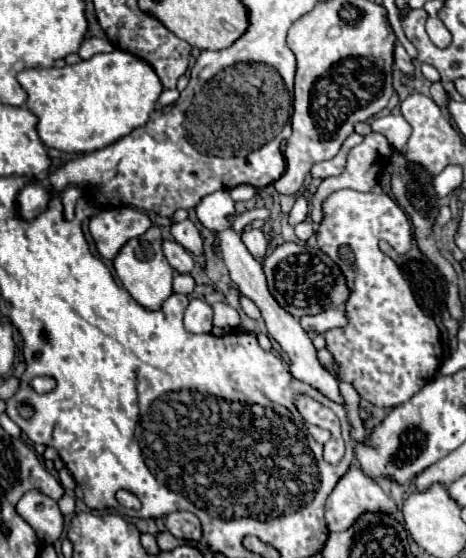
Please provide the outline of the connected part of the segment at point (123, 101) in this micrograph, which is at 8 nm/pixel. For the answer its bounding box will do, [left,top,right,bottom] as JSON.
[16,49,164,153]

